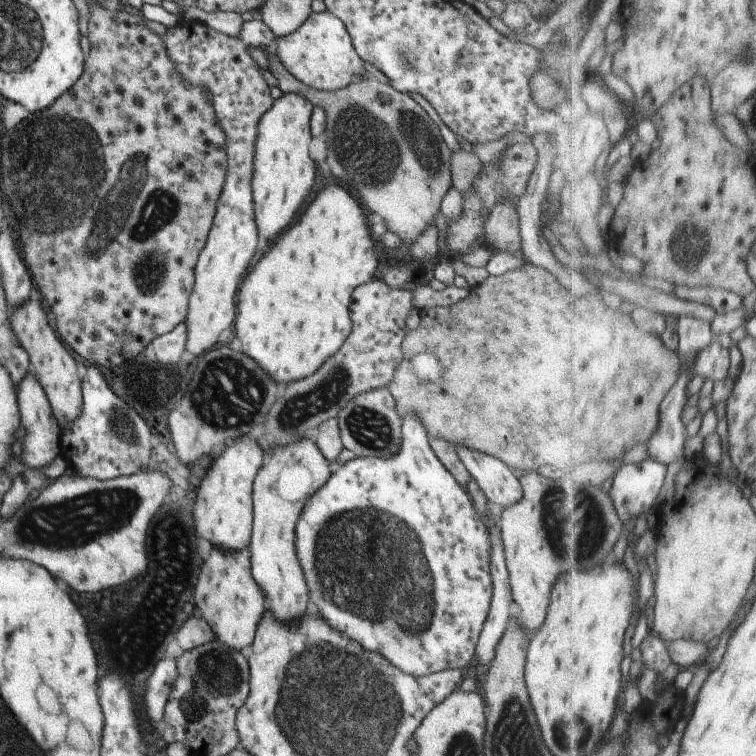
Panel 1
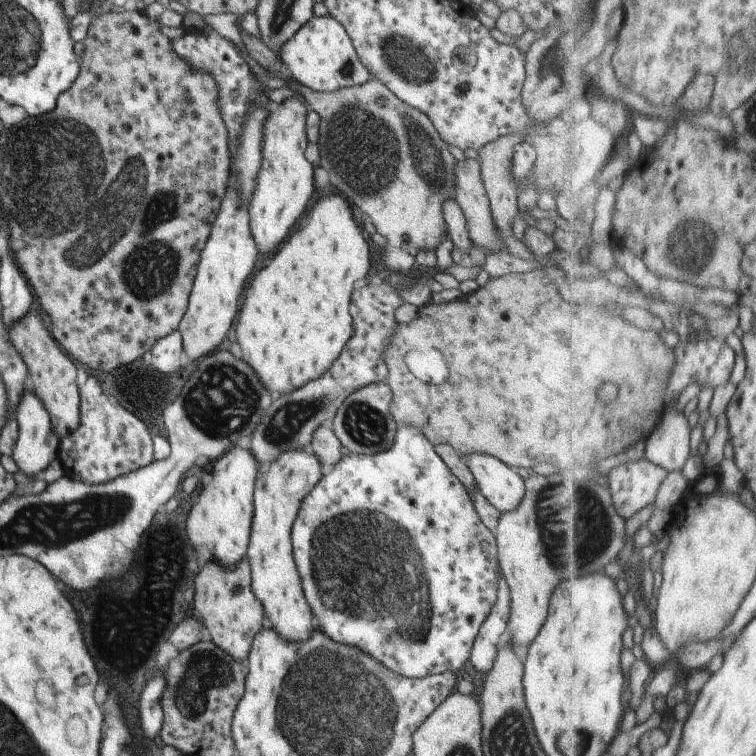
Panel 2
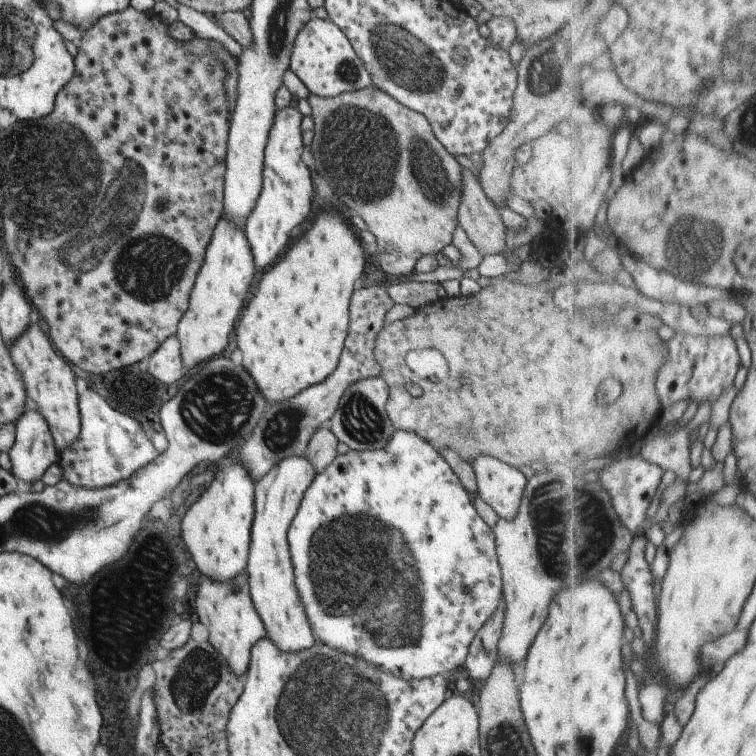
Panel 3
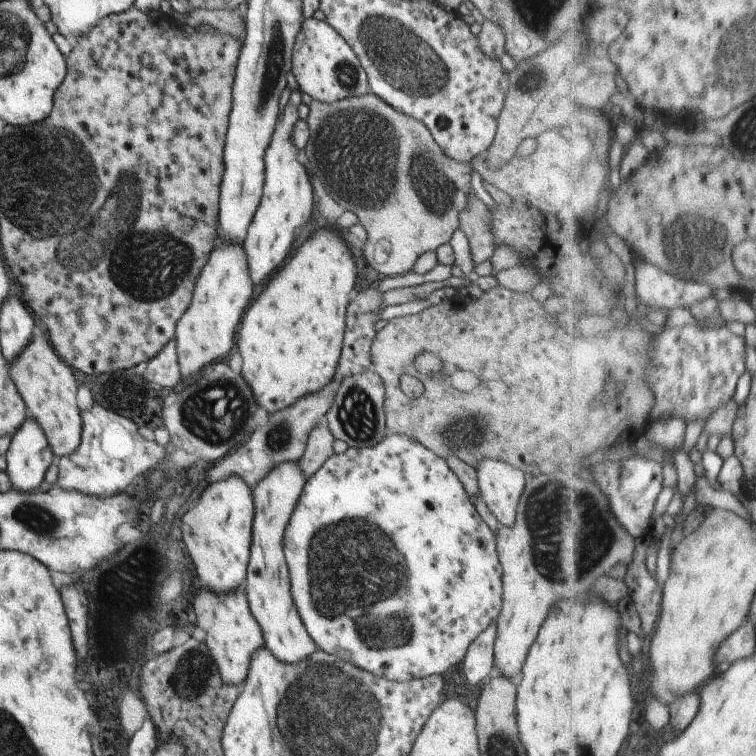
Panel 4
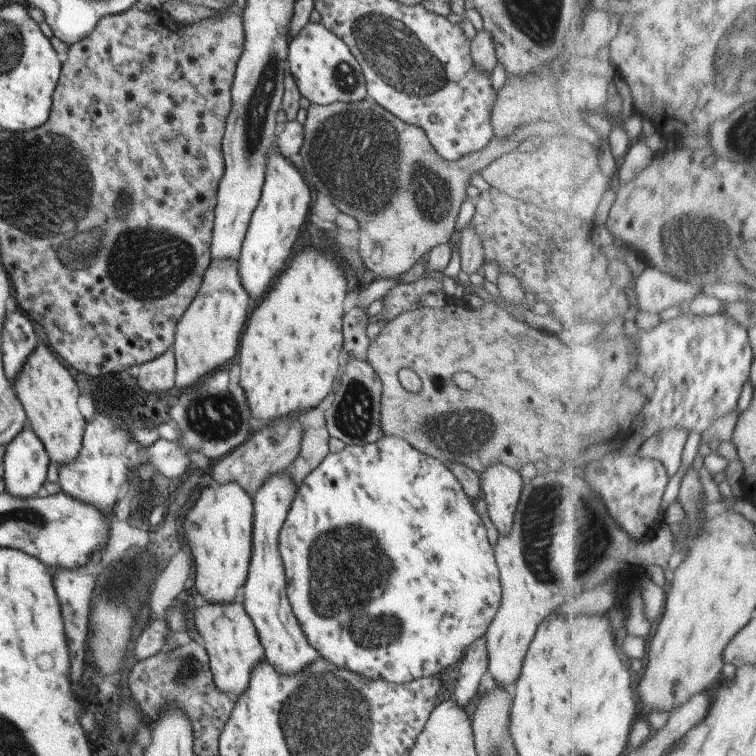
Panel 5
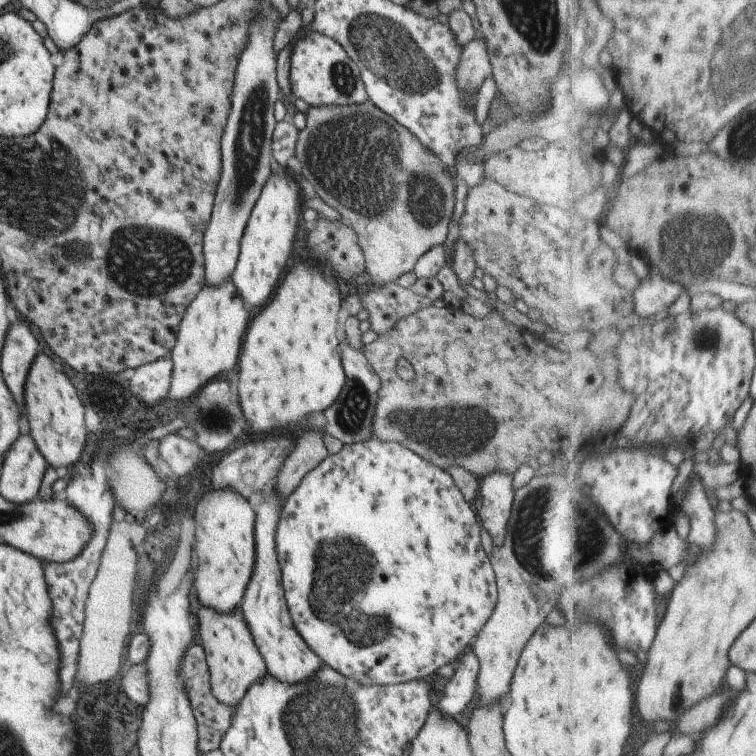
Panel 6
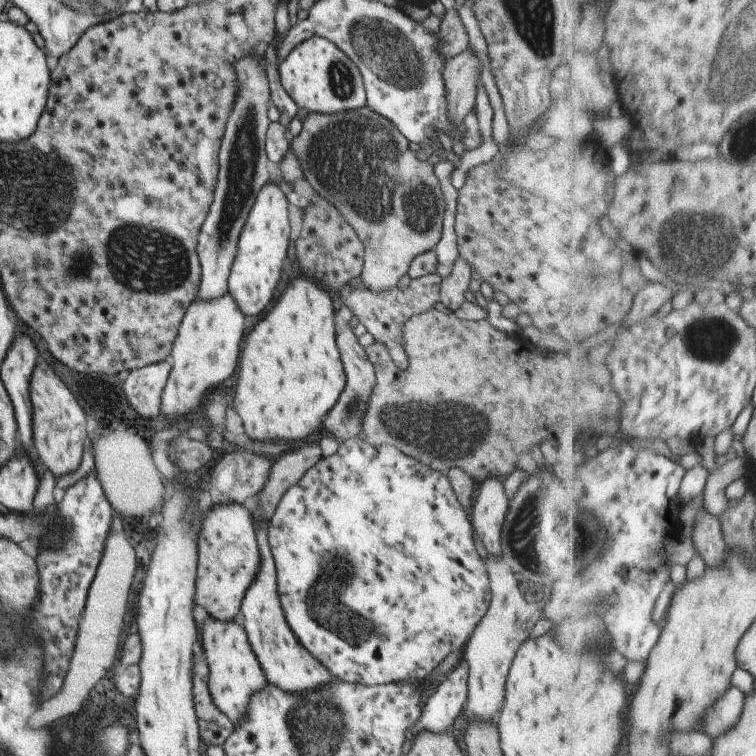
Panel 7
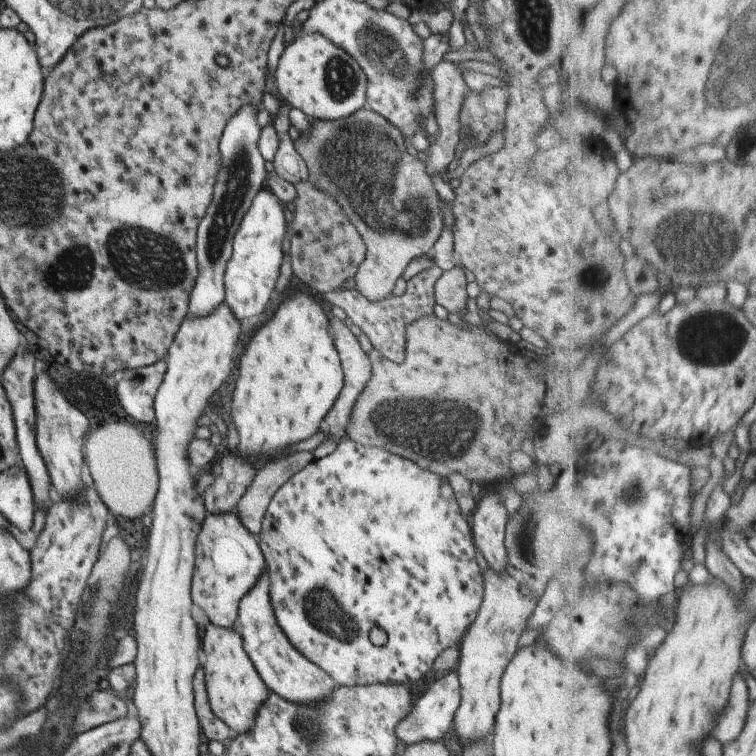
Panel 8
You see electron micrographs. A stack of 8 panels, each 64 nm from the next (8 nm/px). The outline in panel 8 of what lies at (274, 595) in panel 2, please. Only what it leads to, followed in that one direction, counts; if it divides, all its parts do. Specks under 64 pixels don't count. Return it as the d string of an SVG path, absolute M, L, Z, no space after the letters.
M265 568L254 586L239 600L235 626L241 635L243 650L269 691L292 703L311 703L313 706L319 704L323 707L336 684L325 671L292 647L284 632L278 627L268 596L267 576L268 570Z

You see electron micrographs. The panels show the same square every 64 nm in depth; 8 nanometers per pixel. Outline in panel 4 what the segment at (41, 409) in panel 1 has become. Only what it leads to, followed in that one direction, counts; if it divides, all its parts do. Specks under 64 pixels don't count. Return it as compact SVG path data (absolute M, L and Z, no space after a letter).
M29 416L12 434L4 455L6 458L4 471L11 481L12 488L25 492L37 488L47 467L55 460L39 423Z

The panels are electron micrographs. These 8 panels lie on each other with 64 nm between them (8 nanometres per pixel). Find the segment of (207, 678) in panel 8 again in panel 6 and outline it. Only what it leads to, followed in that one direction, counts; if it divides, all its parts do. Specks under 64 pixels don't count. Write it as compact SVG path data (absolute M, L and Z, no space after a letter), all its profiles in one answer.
M199 608L197 612L197 632L200 647L204 650L208 666L210 689L220 703L225 703L232 712L239 699L246 694L250 684L260 679L266 672L263 657L257 650L247 623L237 608L226 613L209 608Z

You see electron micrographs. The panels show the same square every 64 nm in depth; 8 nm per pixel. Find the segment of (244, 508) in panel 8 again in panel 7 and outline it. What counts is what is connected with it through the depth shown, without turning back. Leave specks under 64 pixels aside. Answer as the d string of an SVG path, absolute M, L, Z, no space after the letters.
M308 442L273 460L270 473L263 488L257 494L259 505L254 512L250 512L254 518L254 528L259 521L267 522L285 491L293 486L314 464L321 458L319 445Z

